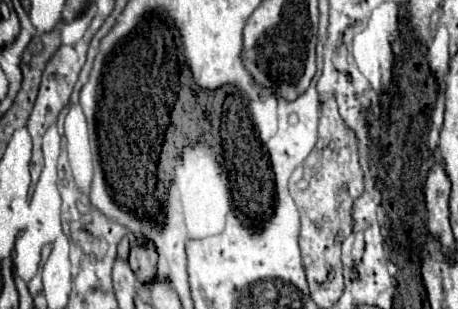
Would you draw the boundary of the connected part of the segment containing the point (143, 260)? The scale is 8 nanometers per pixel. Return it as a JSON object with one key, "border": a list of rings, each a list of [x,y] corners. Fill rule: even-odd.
{"border":[[[143,240],[139,246],[133,246],[129,254],[129,264],[141,282],[151,280],[155,276],[155,266],[157,266],[157,252],[153,242]]]}

